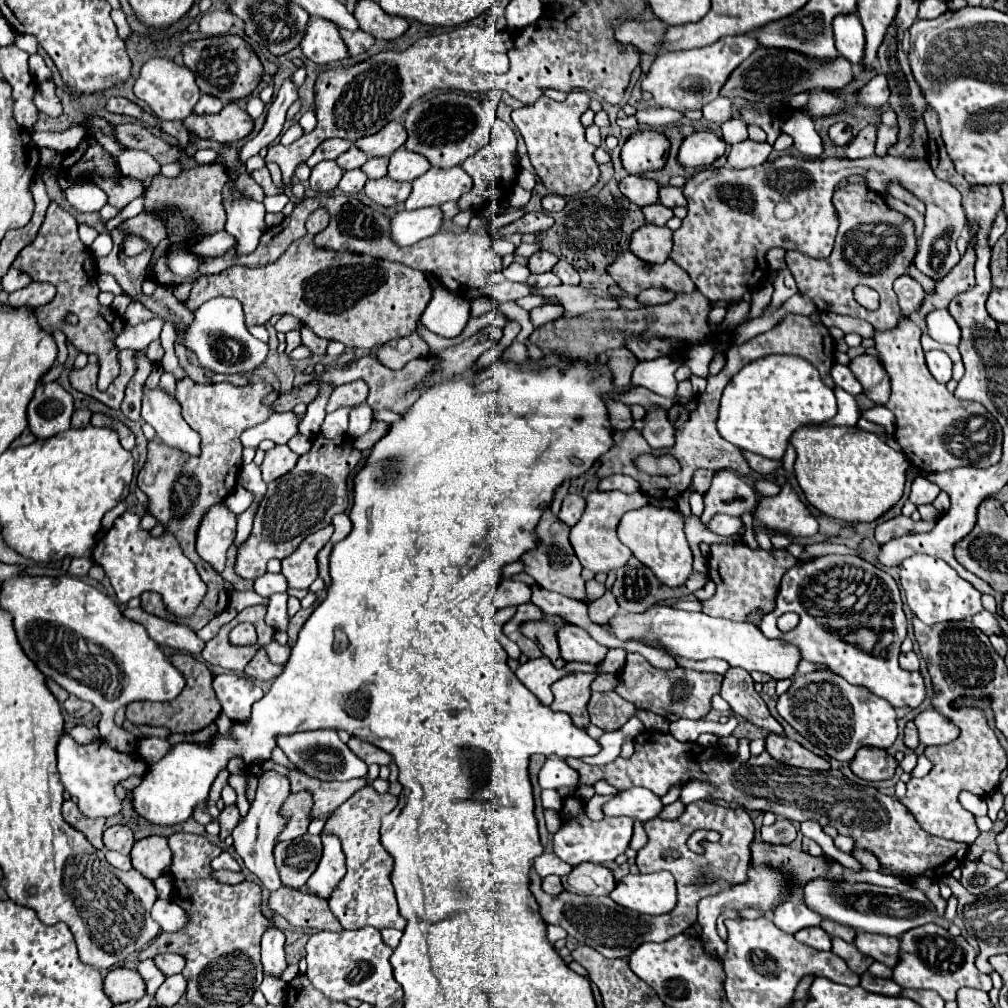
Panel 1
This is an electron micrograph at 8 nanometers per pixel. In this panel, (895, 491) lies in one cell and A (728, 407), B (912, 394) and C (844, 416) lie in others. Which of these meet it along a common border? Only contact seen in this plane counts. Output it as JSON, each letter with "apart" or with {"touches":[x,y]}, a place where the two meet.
{"A":{"touches":[802,427]},"B":{"touches":[907,458]},"C":{"touches":[838,425]}}

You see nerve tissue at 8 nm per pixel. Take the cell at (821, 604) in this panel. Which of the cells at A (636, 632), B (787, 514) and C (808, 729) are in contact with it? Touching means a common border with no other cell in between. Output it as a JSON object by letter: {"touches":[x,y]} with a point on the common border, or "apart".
{"A":{"touches":[781,638]},"B":"apart","C":{"touches":[863,687]}}

